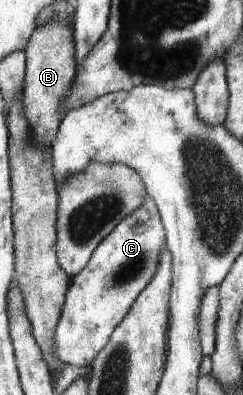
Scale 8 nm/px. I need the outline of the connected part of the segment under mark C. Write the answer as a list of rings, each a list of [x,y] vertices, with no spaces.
[[[147,196],[141,207],[121,220],[99,242],[86,268],[70,278],[54,337],[55,355],[63,364],[80,368],[91,364],[130,310],[136,296],[154,276],[164,245],[165,230],[158,209]]]

